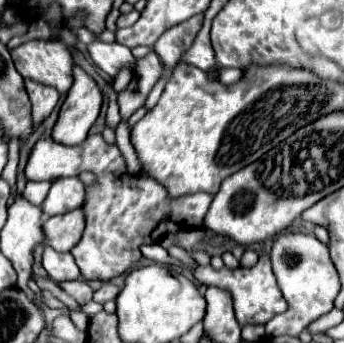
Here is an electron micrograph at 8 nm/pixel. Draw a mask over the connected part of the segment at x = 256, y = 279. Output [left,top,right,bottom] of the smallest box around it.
[193,255,287,325]

